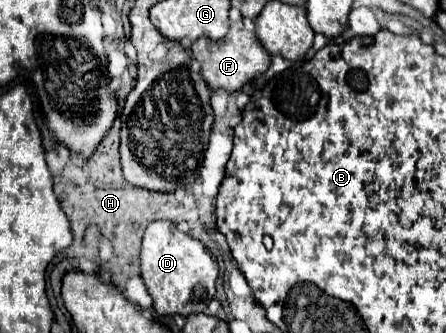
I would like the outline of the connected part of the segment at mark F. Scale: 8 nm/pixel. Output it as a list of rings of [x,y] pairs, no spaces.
[[[241,21],[231,23],[231,29],[229,29],[227,37],[221,39],[219,43],[211,43],[209,39],[197,39],[193,43],[191,51],[193,51],[193,57],[201,65],[203,79],[209,83],[209,87],[213,91],[217,91],[217,89],[223,89],[225,93],[241,91],[247,83],[261,77],[271,65],[271,55],[263,49],[257,35],[247,31]]]

